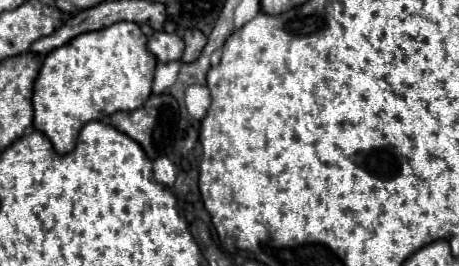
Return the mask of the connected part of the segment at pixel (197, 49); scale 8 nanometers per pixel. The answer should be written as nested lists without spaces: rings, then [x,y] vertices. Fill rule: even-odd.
[[[187,30],[183,34],[183,40],[185,40],[185,52],[183,52],[181,62],[191,64],[191,62],[195,62],[195,58],[199,58],[199,54],[201,54],[207,38],[199,30]]]

